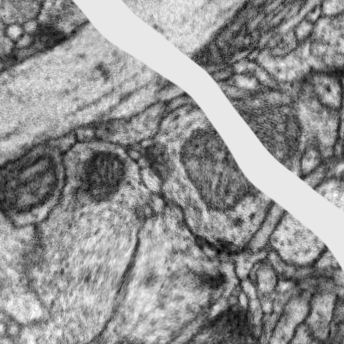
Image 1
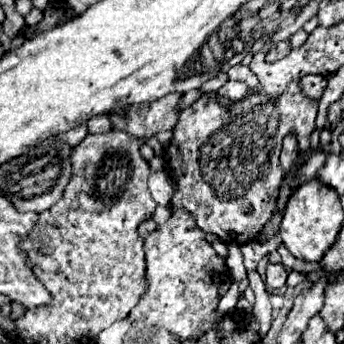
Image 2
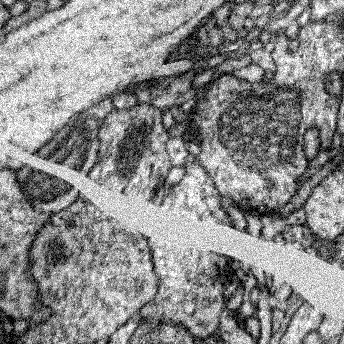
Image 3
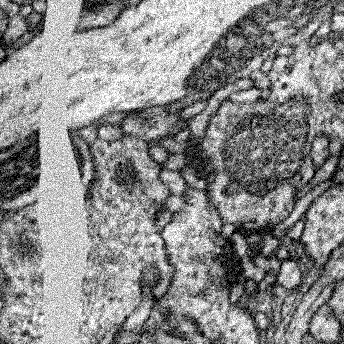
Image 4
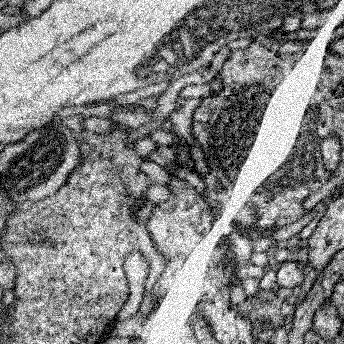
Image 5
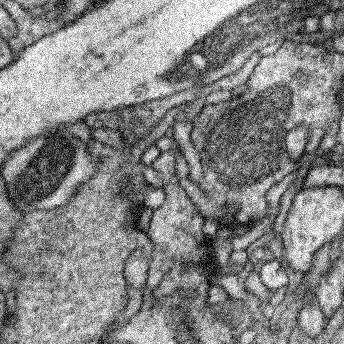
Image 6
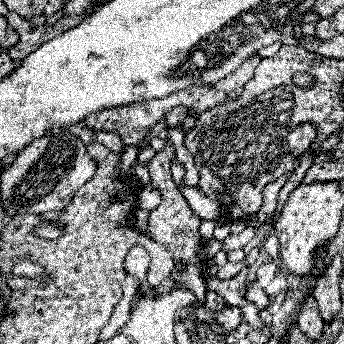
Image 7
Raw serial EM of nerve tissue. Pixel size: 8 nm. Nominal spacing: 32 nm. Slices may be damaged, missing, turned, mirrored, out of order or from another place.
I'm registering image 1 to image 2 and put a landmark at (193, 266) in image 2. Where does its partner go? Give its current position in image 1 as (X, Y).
(181, 268)

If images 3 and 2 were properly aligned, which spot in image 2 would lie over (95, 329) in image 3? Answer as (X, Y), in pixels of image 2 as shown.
(91, 318)

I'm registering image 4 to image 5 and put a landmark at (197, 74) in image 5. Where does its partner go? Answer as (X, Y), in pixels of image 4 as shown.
(245, 82)

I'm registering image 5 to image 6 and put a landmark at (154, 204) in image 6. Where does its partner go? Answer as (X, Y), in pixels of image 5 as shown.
(155, 198)

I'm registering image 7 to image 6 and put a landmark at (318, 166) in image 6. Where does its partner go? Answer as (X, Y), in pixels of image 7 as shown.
(320, 162)

